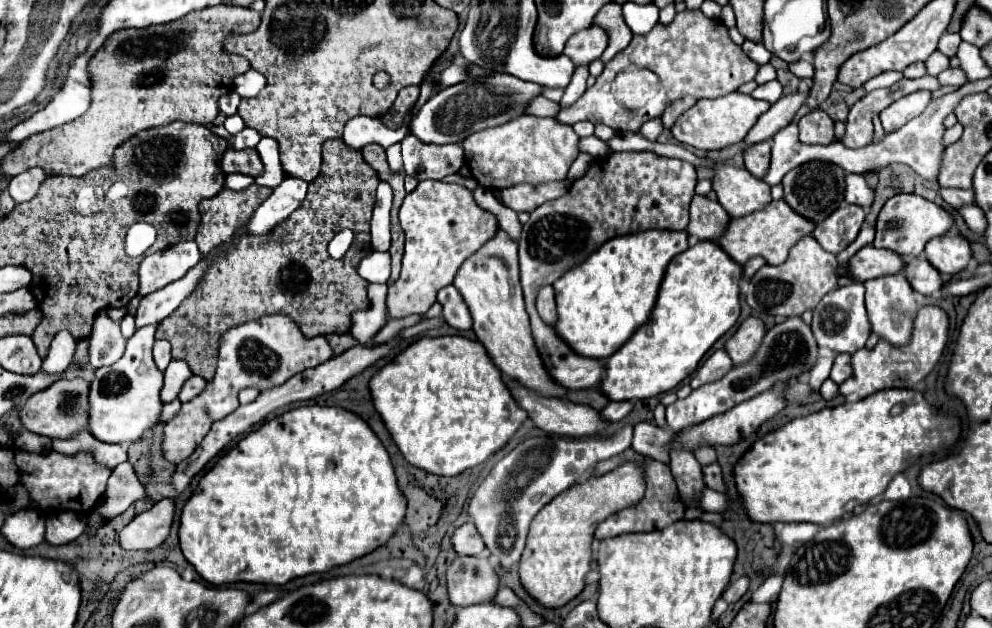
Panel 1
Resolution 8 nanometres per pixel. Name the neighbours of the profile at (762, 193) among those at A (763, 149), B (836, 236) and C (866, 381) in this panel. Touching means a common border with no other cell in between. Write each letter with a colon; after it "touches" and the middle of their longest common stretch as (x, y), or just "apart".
A: touches (751, 173)
B: apart
C: apart

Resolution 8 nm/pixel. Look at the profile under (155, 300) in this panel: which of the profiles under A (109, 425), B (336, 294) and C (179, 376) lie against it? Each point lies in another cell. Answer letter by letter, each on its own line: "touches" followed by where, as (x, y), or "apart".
A: touches (147, 325)
B: touches (191, 291)
C: apart

